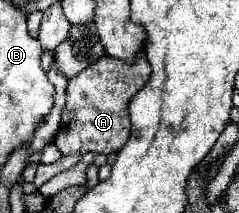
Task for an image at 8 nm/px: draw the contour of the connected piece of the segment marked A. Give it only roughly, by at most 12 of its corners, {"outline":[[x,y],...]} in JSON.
{"outline":[[145,53],[103,55],[69,81],[55,145],[115,153],[127,105],[149,79]]}

